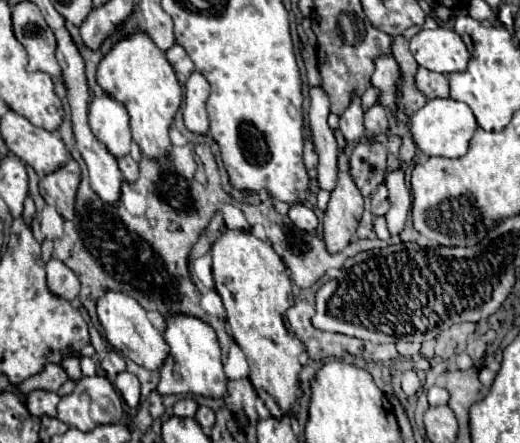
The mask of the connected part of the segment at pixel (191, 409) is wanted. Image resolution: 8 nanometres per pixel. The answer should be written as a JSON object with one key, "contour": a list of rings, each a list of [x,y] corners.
{"contour":[[[181,399],[181,401],[177,401],[175,405],[173,405],[173,413],[177,415],[177,417],[195,417],[195,411],[197,411],[197,401],[193,401],[193,399]]]}

